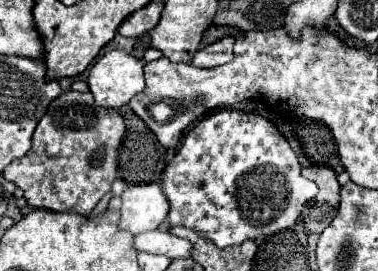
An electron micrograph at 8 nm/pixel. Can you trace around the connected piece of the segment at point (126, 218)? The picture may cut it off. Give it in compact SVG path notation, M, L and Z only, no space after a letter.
M156 182L128 186L122 192L120 228L132 234L156 230L168 216L168 198Z

